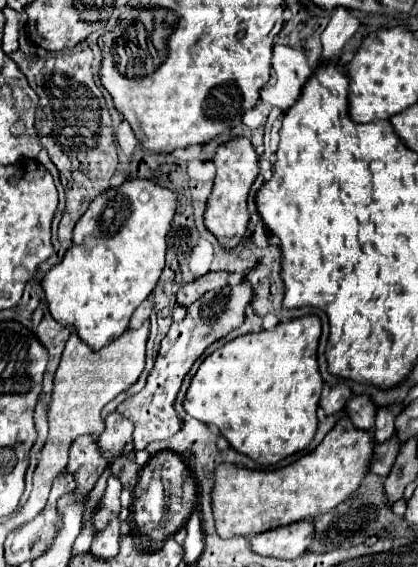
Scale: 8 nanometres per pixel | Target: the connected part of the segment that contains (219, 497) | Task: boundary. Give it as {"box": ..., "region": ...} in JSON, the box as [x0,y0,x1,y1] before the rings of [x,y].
{"box":[212,417,374,537],"region":[[[342,417],[324,441],[298,461],[272,471],[254,471],[222,463],[216,467],[212,509],[220,537],[256,535],[302,519],[328,513],[358,491],[374,457],[372,429],[356,429],[350,417]]]}

